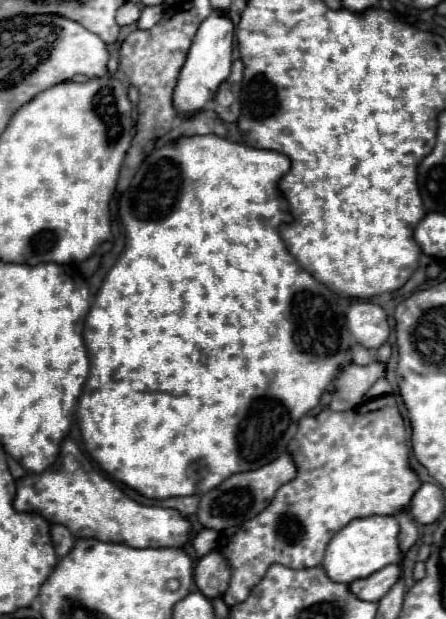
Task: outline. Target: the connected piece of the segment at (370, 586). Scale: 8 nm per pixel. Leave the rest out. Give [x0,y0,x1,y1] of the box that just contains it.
[350,564,402,602]

